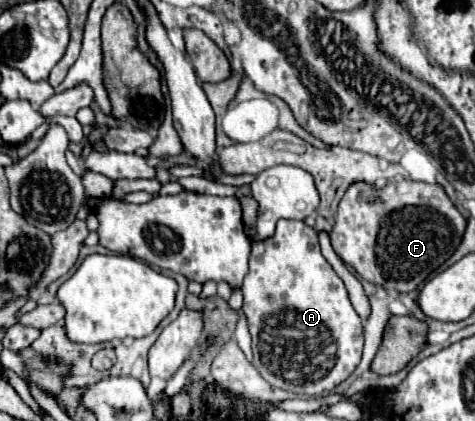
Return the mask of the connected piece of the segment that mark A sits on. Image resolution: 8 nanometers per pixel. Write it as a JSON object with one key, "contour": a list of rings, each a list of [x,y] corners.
{"contour":[[[280,219],[272,239],[266,239],[264,243],[252,243],[250,269],[244,277],[242,293],[242,311],[248,315],[252,333],[252,363],[270,385],[292,393],[324,395],[324,391],[332,391],[336,385],[348,379],[360,363],[364,343],[362,319],[354,311],[342,279],[322,257],[316,231],[304,221]]]}

